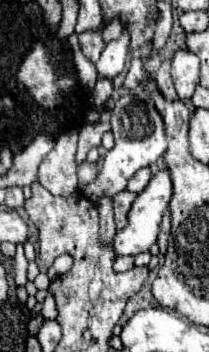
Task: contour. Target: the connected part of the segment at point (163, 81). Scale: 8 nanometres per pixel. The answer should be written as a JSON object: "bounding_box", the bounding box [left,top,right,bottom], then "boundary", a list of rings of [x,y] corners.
{"bounding_box":[156,60,176,100],"boundary":[[[164,60],[162,66],[158,68],[156,72],[156,82],[158,82],[158,88],[162,90],[162,94],[168,98],[168,100],[176,100],[176,90],[174,90],[174,84],[172,84],[172,76],[170,76],[170,60]]]}

